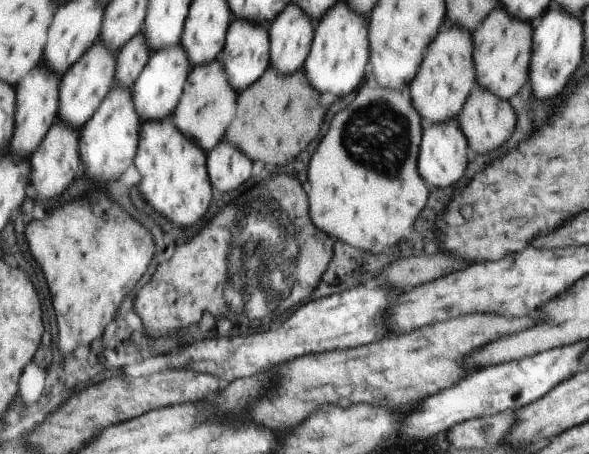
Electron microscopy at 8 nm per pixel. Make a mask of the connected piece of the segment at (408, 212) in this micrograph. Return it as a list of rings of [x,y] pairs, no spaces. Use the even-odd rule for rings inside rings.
[[[363,83],[353,101],[331,119],[327,133],[311,155],[307,179],[303,179],[304,191],[308,196],[307,215],[315,229],[323,231],[331,239],[375,255],[381,249],[395,245],[413,225],[413,221],[425,207],[427,187],[415,171],[417,145],[422,137],[419,131],[419,113],[415,113],[411,105],[413,101],[408,85],[395,91]]]

